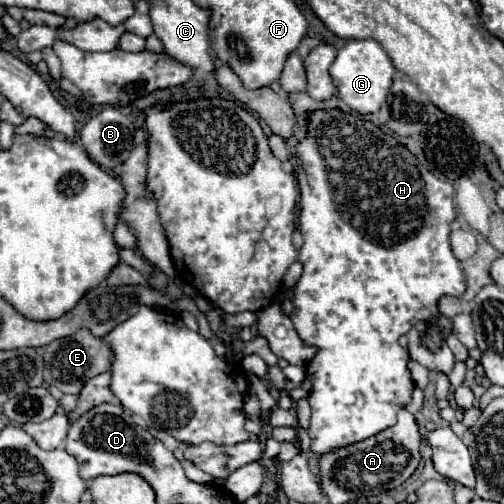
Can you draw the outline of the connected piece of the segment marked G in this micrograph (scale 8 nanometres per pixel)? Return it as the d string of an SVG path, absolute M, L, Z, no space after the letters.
M351 40L351 42L347 42L339 50L339 54L329 70L343 102L359 114L373 114L379 110L379 106L385 102L385 98L389 94L389 86L391 86L395 72L397 70L393 68L387 52L375 40Z

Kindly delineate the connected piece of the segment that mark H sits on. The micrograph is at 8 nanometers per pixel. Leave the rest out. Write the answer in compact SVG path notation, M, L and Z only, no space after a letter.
M341 108L331 110L313 110L307 116L307 136L299 140L297 144L297 156L303 164L303 170L307 174L309 188L301 190L301 212L299 212L299 230L303 236L303 246L299 250L299 262L303 264L303 276L293 288L293 312L291 320L301 336L301 340L307 346L315 346L319 352L307 362L307 378L311 380L311 392L309 392L309 404L311 404L311 450L315 458L319 454L325 454L327 450L347 446L359 440L365 440L389 426L395 424L395 416L401 410L403 404L411 400L413 380L407 370L409 354L399 346L399 336L407 334L415 324L427 322L437 318L437 300L441 296L463 296L465 294L465 278L461 270L461 262L453 256L449 246L449 232L451 232L451 220L455 220L455 204L453 204L453 186L433 176L429 170L425 170L417 158L399 142L387 128L375 126L371 120L343 112Z

